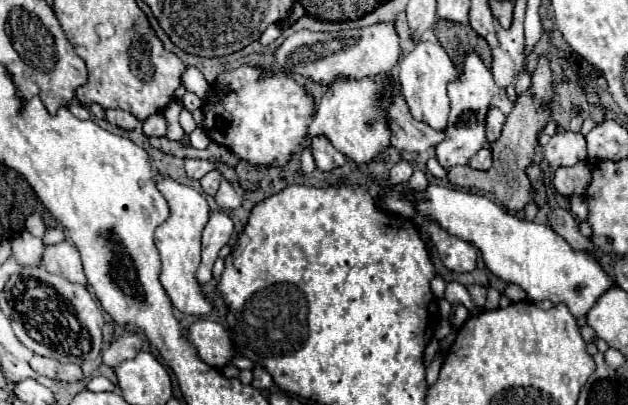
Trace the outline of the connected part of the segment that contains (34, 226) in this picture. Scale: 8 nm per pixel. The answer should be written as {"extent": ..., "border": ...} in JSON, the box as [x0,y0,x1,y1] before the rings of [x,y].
{"extent":[25,215,45,237],"border":[[[31,215],[31,219],[27,219],[27,223],[25,223],[25,229],[31,233],[31,235],[35,235],[35,237],[43,237],[45,235],[45,225],[43,225],[43,219],[41,219],[41,215]]]}

